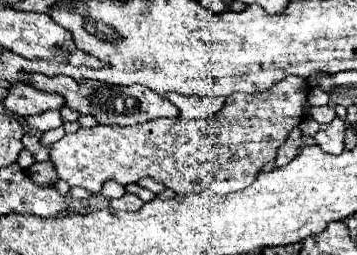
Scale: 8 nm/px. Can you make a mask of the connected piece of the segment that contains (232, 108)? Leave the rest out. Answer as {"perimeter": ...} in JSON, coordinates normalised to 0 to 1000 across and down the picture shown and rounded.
{"perimeter":[[[812,298],[773,337],[717,369],[644,369],[622,431],[577,471],[515,471],[515,463],[431,463],[381,494],[263,494],[224,502],[207,525],[185,525],[140,573],[140,627],[168,706],[196,729],[224,729],[258,761],[280,761],[297,706],[325,706],[342,729],[381,722],[403,690],[448,706],[465,737],[499,761],[538,761],[560,745],[594,745],[599,761],[639,761],[700,729],[728,659],[768,627],[779,573],[801,549],[807,518],[863,463],[863,322],[840,298]]]}

